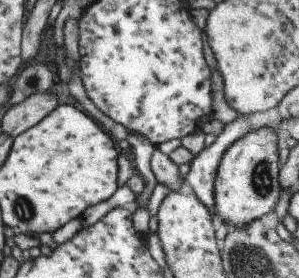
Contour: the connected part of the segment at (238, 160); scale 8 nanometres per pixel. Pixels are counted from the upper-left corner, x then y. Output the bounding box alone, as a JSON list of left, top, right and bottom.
[213,127,282,229]

